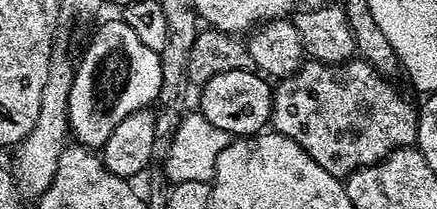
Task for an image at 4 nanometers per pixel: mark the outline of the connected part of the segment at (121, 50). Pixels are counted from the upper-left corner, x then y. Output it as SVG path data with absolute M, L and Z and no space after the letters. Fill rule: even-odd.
M121 18L100 24L74 68L72 93L68 97L68 121L73 138L78 138L75 140L83 147L101 149L108 137L112 137L112 129L128 113L149 108L157 100L160 85L161 54L140 45L136 33Z

